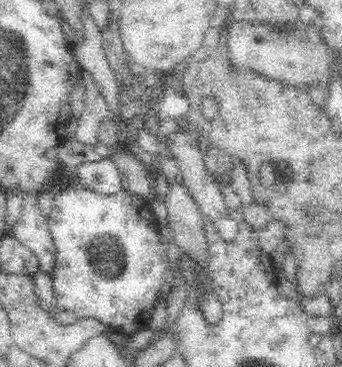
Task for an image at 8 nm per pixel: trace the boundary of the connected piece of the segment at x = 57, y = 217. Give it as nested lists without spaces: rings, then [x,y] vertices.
[[[76,178],[73,184],[66,184],[58,194],[51,198],[51,211],[46,217],[48,228],[58,249],[56,257],[56,266],[51,272],[53,280],[54,296],[56,297],[56,312],[69,311],[77,318],[94,318],[110,326],[112,331],[120,332],[126,336],[132,336],[135,332],[140,332],[148,328],[148,322],[153,315],[153,308],[156,306],[159,297],[159,288],[165,276],[165,271],[169,268],[168,255],[166,254],[166,245],[160,242],[160,225],[150,209],[149,202],[140,195],[122,191],[113,195],[98,195],[90,192],[81,181]]]

